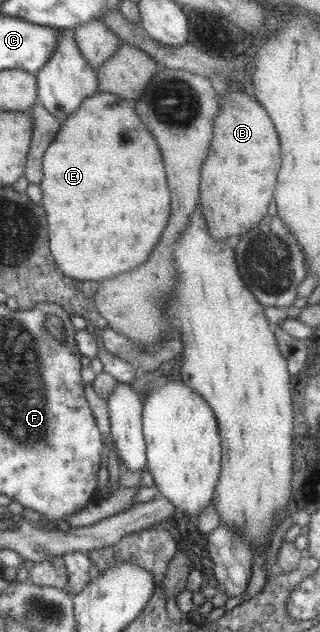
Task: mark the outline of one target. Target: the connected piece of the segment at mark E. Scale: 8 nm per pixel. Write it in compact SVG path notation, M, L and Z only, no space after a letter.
M96 92L90 97L84 98L78 109L71 113L62 121L60 129L56 132L54 139L48 144L44 150L41 159L42 179L39 186L41 189L42 209L46 213L46 221L48 221L48 239L50 239L49 253L58 267L59 271L78 281L94 281L100 282L106 277L118 275L122 271L128 271L132 267L136 267L138 263L146 261L150 249L154 247L154 243L158 241L166 221L168 221L168 205L170 205L170 193L166 189L166 179L164 179L164 169L162 169L163 159L155 142L154 136L150 130L144 125L144 122L138 117L136 110L132 106L132 102L122 99L111 92Z

